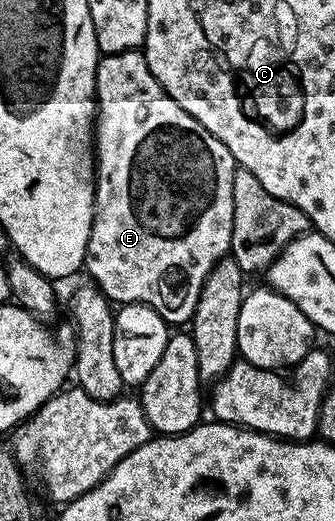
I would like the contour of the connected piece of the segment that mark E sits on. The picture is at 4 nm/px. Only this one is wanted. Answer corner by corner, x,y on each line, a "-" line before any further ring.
132,49
122,53
106,53
97,62
97,115
95,118
95,207
91,235
85,248
84,272
89,272
92,284
96,285
110,302
118,306
146,305
151,307
163,318
170,327
185,327
192,322
193,312
199,303
199,291
203,291
203,283
213,268
221,262
222,257
229,253
231,247
231,219
233,204
231,203
231,179
235,179
235,164
231,151
203,123
199,123
175,103
165,91
164,84
158,81
153,70
147,67
144,52

